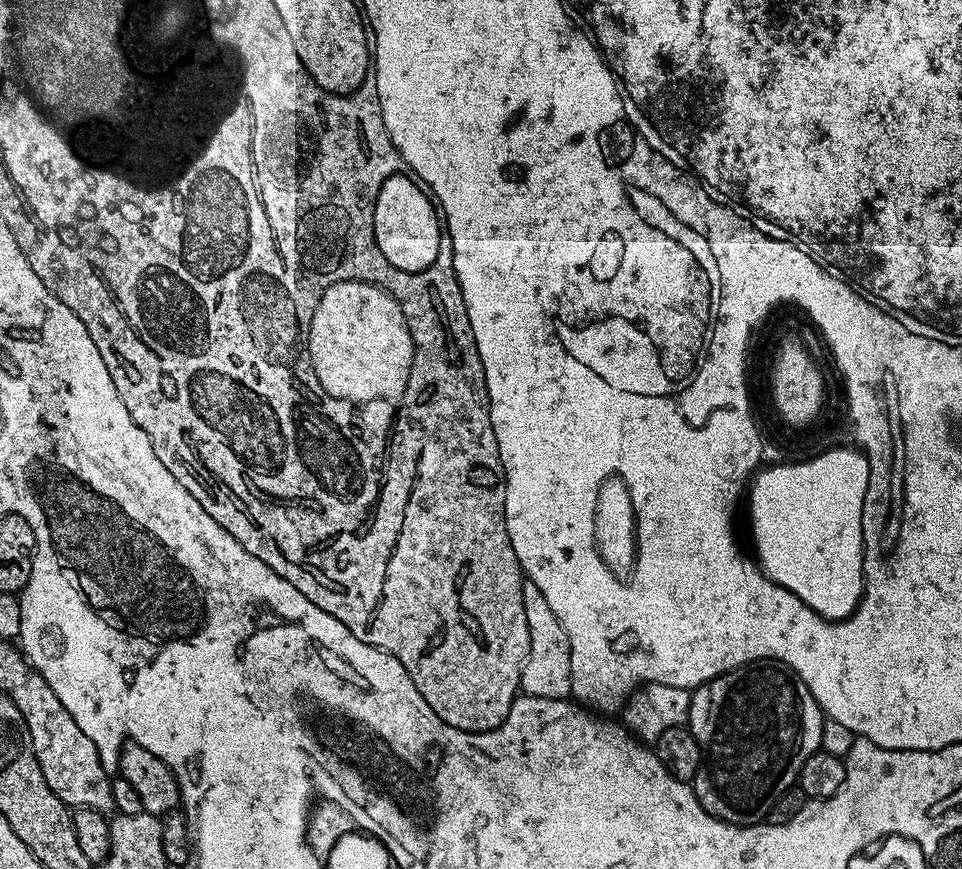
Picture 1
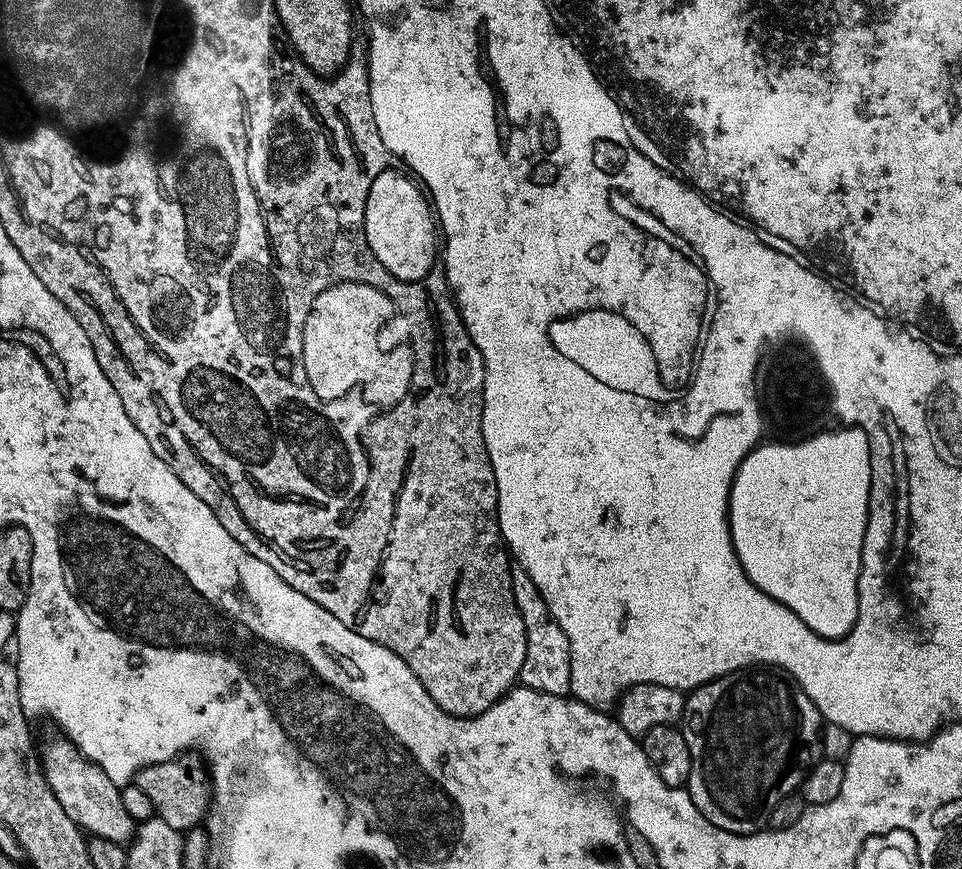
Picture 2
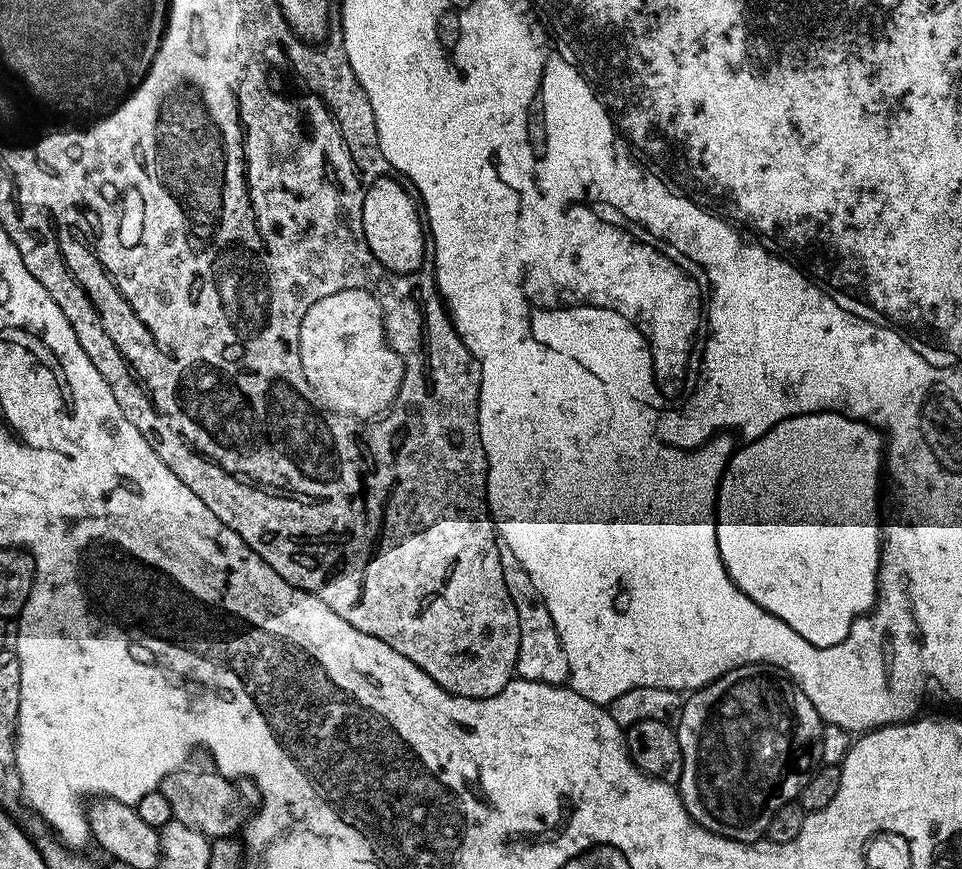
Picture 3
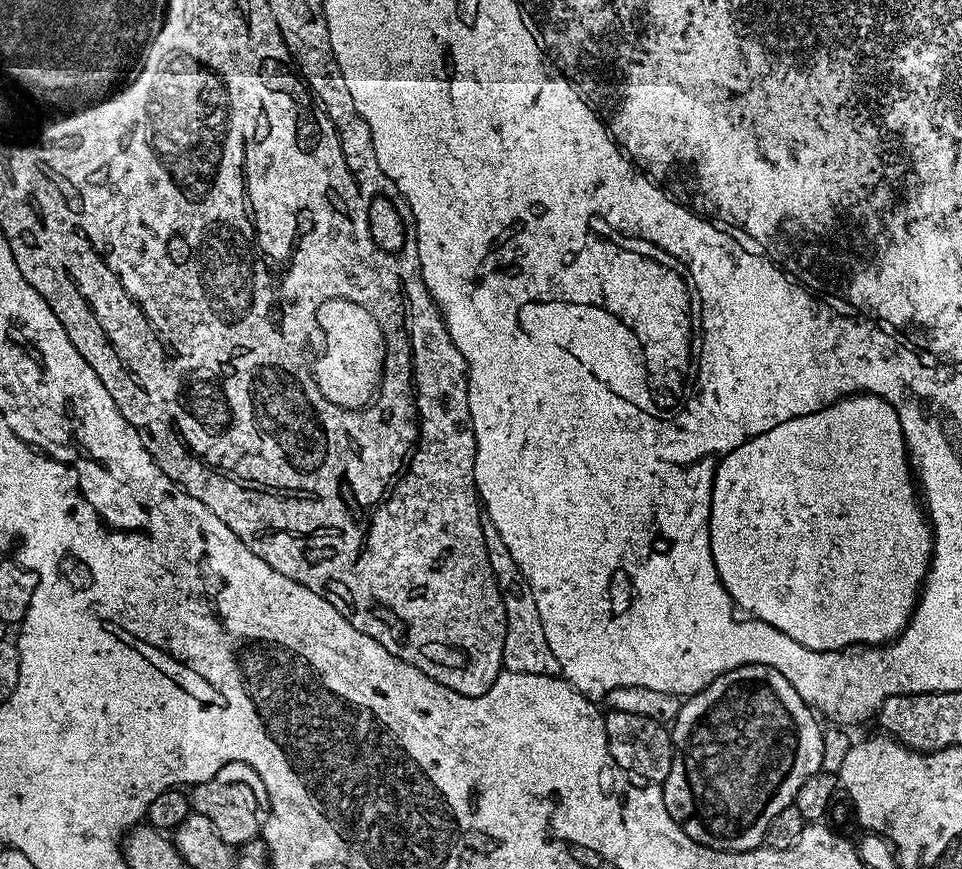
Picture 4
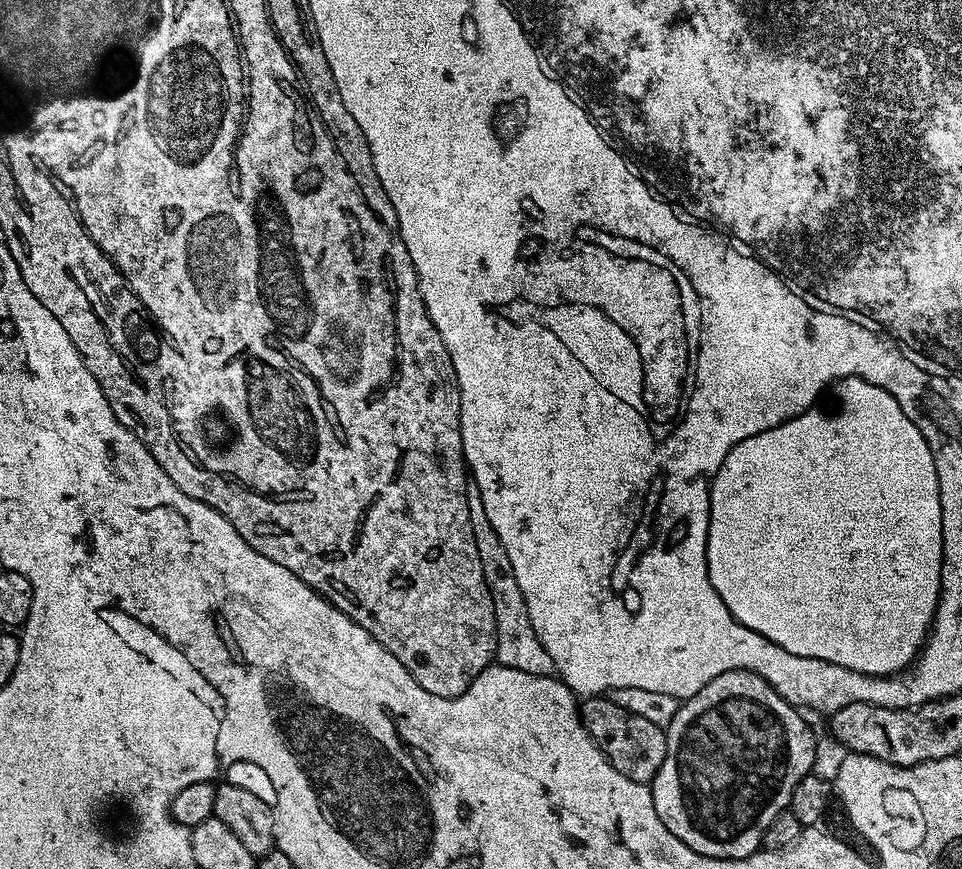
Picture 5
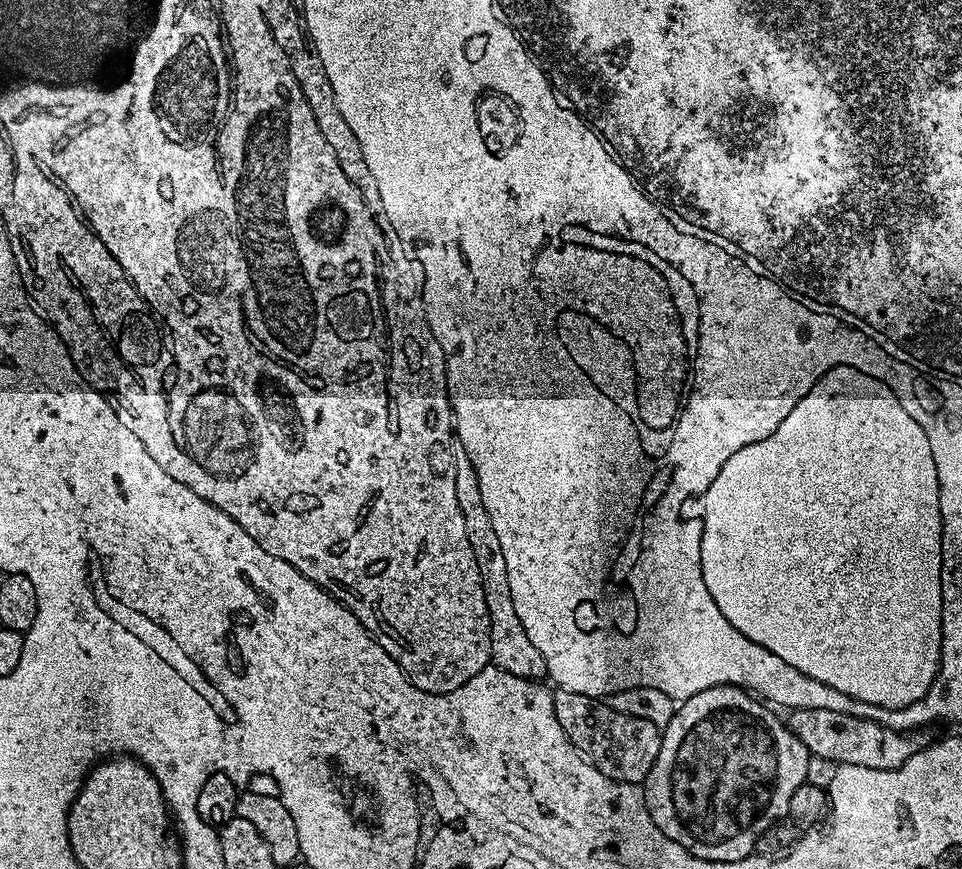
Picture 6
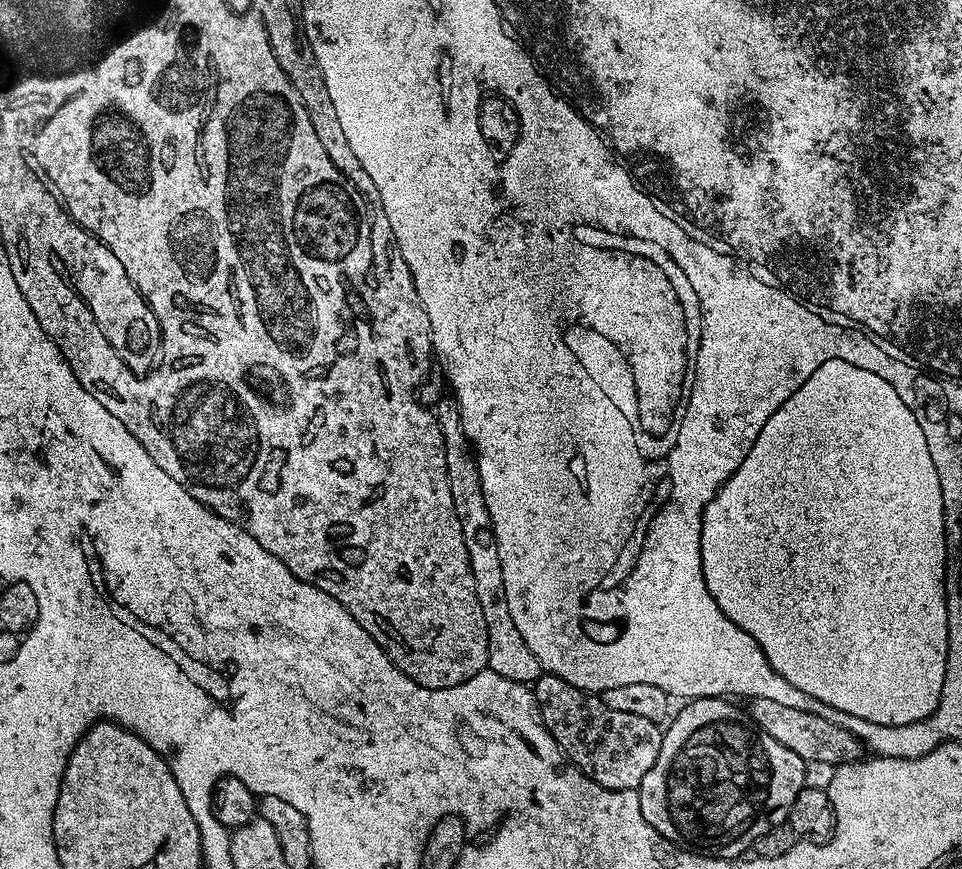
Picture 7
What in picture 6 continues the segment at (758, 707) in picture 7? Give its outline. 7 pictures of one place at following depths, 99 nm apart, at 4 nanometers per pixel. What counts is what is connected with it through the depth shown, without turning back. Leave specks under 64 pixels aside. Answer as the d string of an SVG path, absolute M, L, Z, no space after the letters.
M793 708L787 713L786 723L788 729L794 733L806 746L809 757L817 756L826 758L837 764L849 764L850 766L870 766L870 770L894 770L902 766L914 754L918 754L922 749L927 748L930 737L924 730L901 730L892 728L889 732L884 732L884 728L876 728L876 724L864 724L864 720L852 720L852 714L847 716L836 716L836 712L824 712L814 708Z

